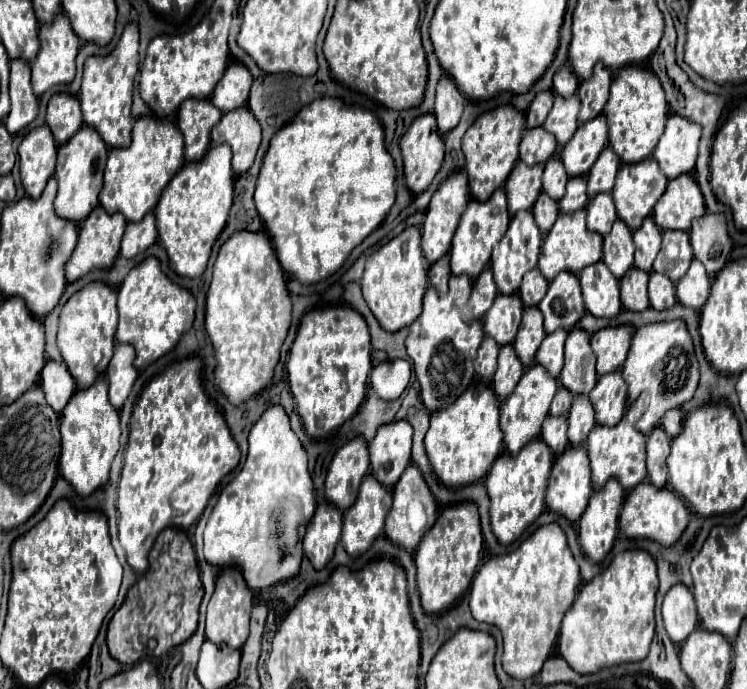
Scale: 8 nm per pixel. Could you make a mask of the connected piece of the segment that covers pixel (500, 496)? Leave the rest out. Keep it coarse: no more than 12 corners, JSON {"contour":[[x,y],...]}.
{"contour":[[535,438],[485,478],[491,530],[507,546],[545,510],[553,454]]}

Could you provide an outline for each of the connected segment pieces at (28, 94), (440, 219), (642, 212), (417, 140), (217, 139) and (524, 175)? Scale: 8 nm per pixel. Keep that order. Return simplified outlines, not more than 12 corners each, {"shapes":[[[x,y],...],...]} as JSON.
{"shapes":[[[11,60],[13,106],[5,126],[15,136],[35,120],[39,100],[31,90],[31,68]],[[465,172],[433,194],[421,248],[429,264],[451,250],[471,194]],[[655,160],[621,166],[611,192],[631,230],[663,196]],[[433,114],[401,138],[405,182],[427,190],[443,164]],[[247,108],[223,114],[213,144],[233,150],[233,172],[253,166],[261,126]],[[519,162],[505,182],[511,214],[531,210],[543,166]]]}

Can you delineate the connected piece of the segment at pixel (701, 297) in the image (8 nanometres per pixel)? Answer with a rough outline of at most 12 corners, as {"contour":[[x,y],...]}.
{"contour":[[699,260],[677,282],[679,304],[701,310],[711,278]]}

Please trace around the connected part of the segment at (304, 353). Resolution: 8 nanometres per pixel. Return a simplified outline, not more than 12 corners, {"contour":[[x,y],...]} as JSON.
{"contour":[[349,306],[303,316],[287,372],[311,438],[365,400],[371,338]]}

